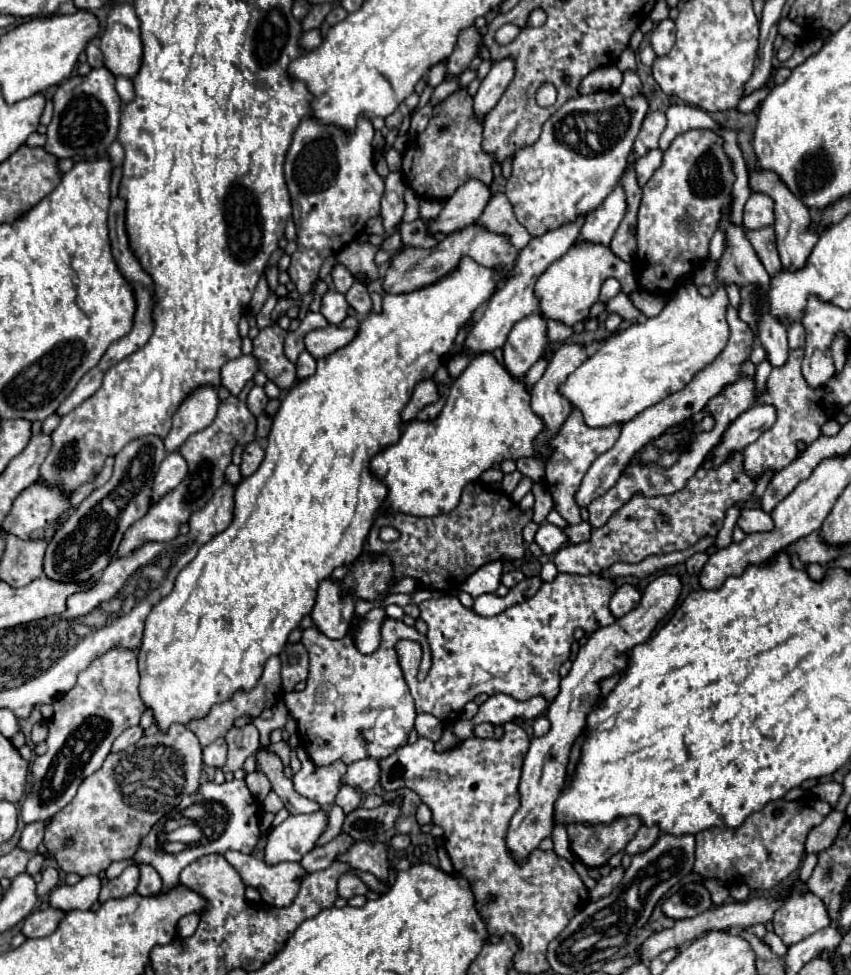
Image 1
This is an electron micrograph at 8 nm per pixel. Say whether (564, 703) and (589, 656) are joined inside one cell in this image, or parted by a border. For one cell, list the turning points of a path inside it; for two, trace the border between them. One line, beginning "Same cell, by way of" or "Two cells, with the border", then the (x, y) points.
Same cell, by way of (566, 693)

